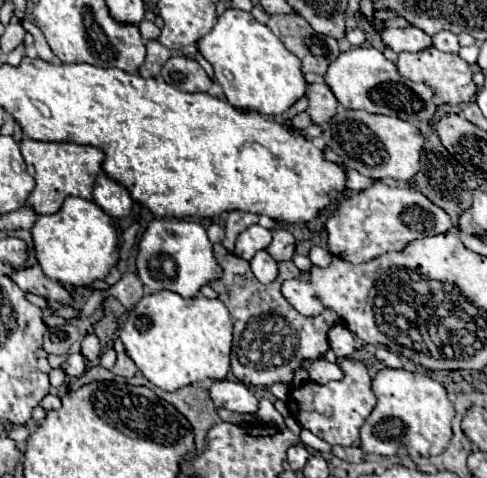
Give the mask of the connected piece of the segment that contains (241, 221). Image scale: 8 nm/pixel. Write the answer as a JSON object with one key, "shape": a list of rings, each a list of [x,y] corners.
{"shape":[[[240,210],[228,212],[228,216],[226,216],[226,224],[224,224],[224,228],[226,228],[226,236],[224,236],[224,240],[222,240],[224,248],[226,248],[228,252],[232,252],[238,234],[240,234],[242,230],[246,230],[248,226],[256,224],[256,222],[258,222],[258,216],[256,216],[256,214],[240,212]]]}

